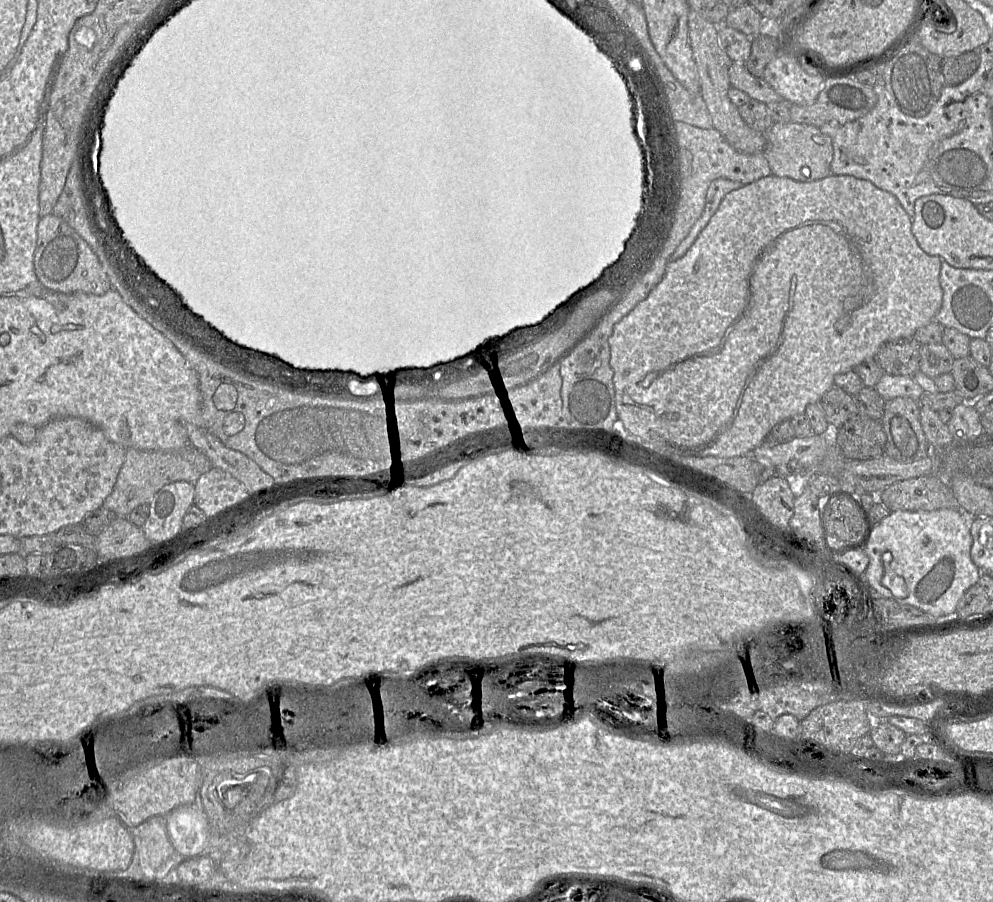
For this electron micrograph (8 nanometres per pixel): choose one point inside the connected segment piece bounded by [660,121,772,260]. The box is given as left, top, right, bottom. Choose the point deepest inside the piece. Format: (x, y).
(705, 155)

